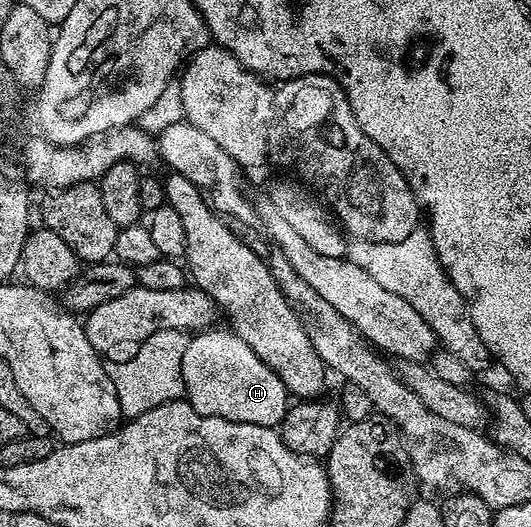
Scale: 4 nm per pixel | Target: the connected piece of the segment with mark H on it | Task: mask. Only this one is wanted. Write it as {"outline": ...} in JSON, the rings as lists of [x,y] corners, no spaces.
{"outline":[[[215,330],[200,331],[188,338],[185,357],[181,361],[186,402],[197,409],[197,413],[209,417],[278,428],[289,406],[287,386],[234,331]]]}

